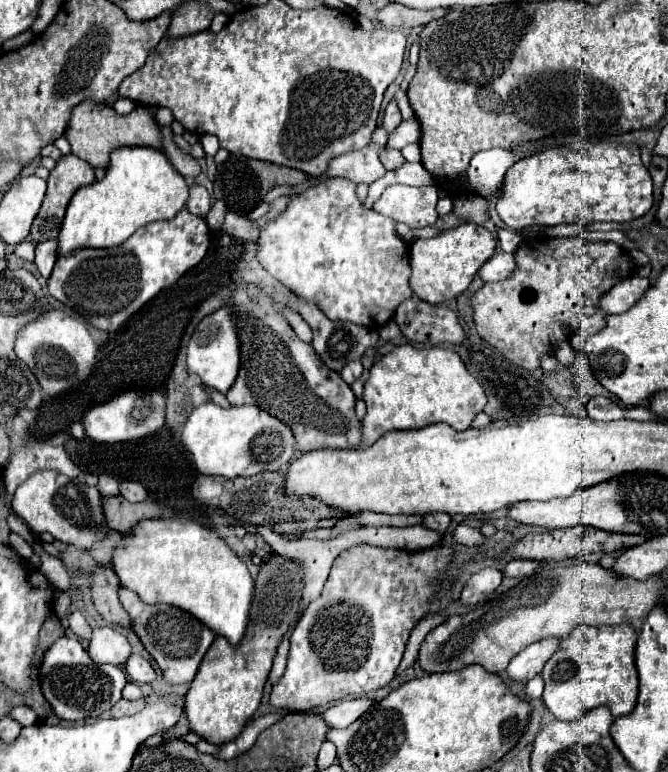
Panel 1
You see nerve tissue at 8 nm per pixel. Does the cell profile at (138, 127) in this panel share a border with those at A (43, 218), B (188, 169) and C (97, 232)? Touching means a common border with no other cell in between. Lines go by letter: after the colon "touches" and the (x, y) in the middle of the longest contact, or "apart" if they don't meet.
A: touches (83, 159)
B: touches (160, 137)
C: touches (129, 145)

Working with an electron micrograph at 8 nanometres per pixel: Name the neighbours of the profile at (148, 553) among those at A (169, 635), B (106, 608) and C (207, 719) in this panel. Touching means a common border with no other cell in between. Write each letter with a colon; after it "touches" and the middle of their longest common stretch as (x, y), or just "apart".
A: touches (172, 605)
B: touches (116, 575)
C: touches (247, 620)

